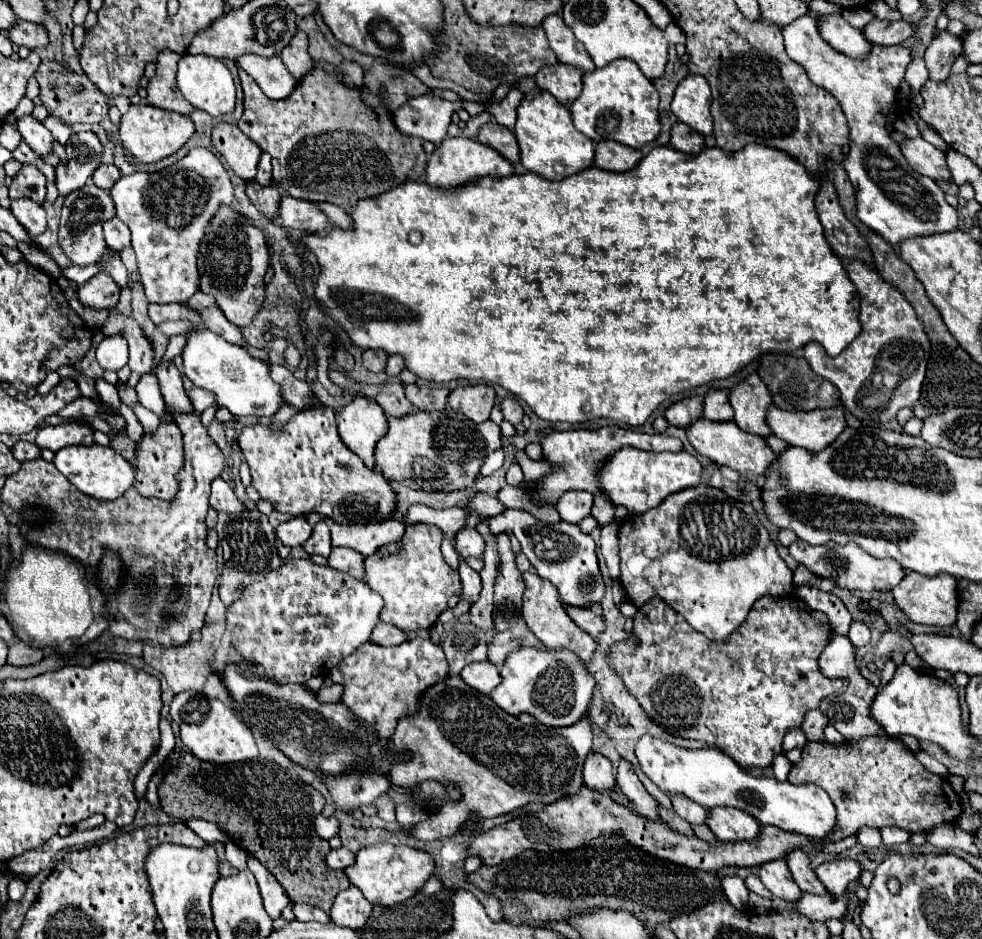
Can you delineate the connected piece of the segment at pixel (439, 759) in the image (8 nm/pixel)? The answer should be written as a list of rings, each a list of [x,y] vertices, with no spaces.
[[[447,676],[443,682],[429,686],[419,698],[419,710],[415,714],[407,714],[397,722],[393,732],[395,750],[411,750],[413,760],[403,764],[395,764],[389,770],[391,782],[397,786],[421,784],[425,780],[437,780],[443,786],[457,786],[461,790],[461,800],[445,802],[435,816],[429,816],[425,822],[415,826],[415,836],[425,842],[441,840],[445,842],[451,838],[461,822],[467,820],[467,814],[477,812],[481,818],[495,818],[507,812],[513,812],[527,804],[543,804],[549,806],[559,798],[577,794],[583,786],[583,762],[593,746],[593,732],[591,720],[585,714],[579,722],[565,728],[551,728],[551,726],[533,726],[523,724],[519,718],[507,714],[489,696],[479,690],[467,686],[459,676]]]

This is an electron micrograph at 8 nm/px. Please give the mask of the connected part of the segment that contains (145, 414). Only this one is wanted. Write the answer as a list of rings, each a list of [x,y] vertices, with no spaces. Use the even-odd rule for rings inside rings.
[[[135,404],[133,412],[135,412],[135,416],[139,418],[139,422],[141,422],[141,426],[143,426],[143,434],[153,434],[155,428],[159,428],[159,416],[153,414],[151,410],[143,408],[141,404]]]

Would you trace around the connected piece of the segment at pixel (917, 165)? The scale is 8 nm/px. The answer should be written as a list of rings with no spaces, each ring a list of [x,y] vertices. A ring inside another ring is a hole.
[[[923,138],[905,140],[899,144],[899,148],[915,172],[925,174],[933,180],[951,180],[951,174],[947,170],[947,162],[941,150],[937,150]]]

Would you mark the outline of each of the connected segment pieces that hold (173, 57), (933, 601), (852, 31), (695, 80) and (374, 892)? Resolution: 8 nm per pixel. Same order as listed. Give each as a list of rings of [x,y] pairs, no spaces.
[[[163,50],[157,60],[157,72],[147,84],[147,104],[179,114],[191,114],[195,108],[183,98],[183,94],[177,88],[175,72],[179,54],[171,50]]]
[[[909,572],[891,592],[893,592],[895,604],[909,616],[909,620],[917,624],[951,626],[957,620],[957,580],[949,574],[923,578],[923,574]]]
[[[825,16],[819,32],[823,40],[827,40],[835,50],[847,54],[849,58],[867,58],[867,54],[871,54],[871,44],[857,28],[847,24],[843,16]]]
[[[685,76],[673,96],[671,112],[683,124],[691,126],[699,134],[713,134],[713,118],[711,118],[711,88],[703,76]]]
[[[375,844],[361,848],[355,856],[355,864],[343,870],[353,886],[357,886],[363,896],[377,906],[393,906],[407,898],[411,898],[423,884],[429,880],[433,872],[433,858],[421,850],[409,846],[393,846],[393,844]]]

